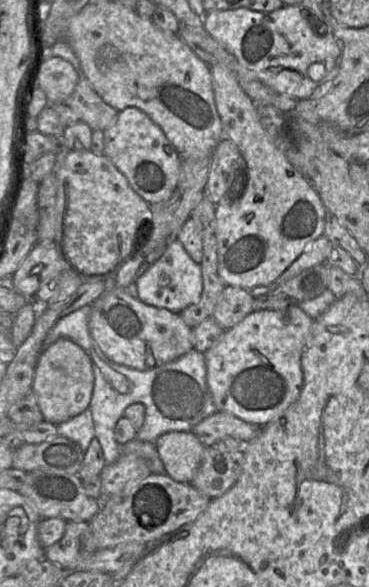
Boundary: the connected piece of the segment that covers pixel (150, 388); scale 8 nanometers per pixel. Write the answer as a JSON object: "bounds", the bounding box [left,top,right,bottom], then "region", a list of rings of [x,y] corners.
{"bounds":[43,304,218,464],"region":[[[87,304],[61,318],[50,330],[43,344],[45,349],[60,338],[70,339],[85,351],[93,367],[94,387],[89,408],[56,425],[58,436],[77,443],[83,452],[86,452],[92,439],[96,437],[101,445],[105,463],[113,464],[121,455],[121,445],[115,440],[114,429],[129,405],[139,402],[145,406],[145,420],[137,430],[136,438],[153,443],[167,432],[189,432],[200,421],[218,411],[208,388],[203,353],[193,348],[171,362],[145,371],[116,364],[103,354],[90,335],[88,322],[91,309],[92,305]]]}

